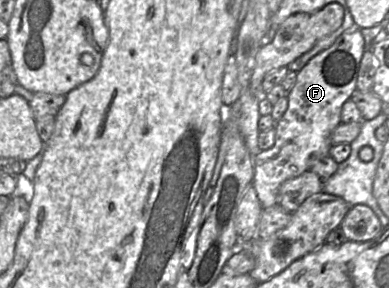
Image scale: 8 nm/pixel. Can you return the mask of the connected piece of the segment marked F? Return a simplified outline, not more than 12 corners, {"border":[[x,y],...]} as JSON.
{"border":[[343,32],[297,73],[273,146],[253,156],[262,209],[330,155],[366,44]]}

